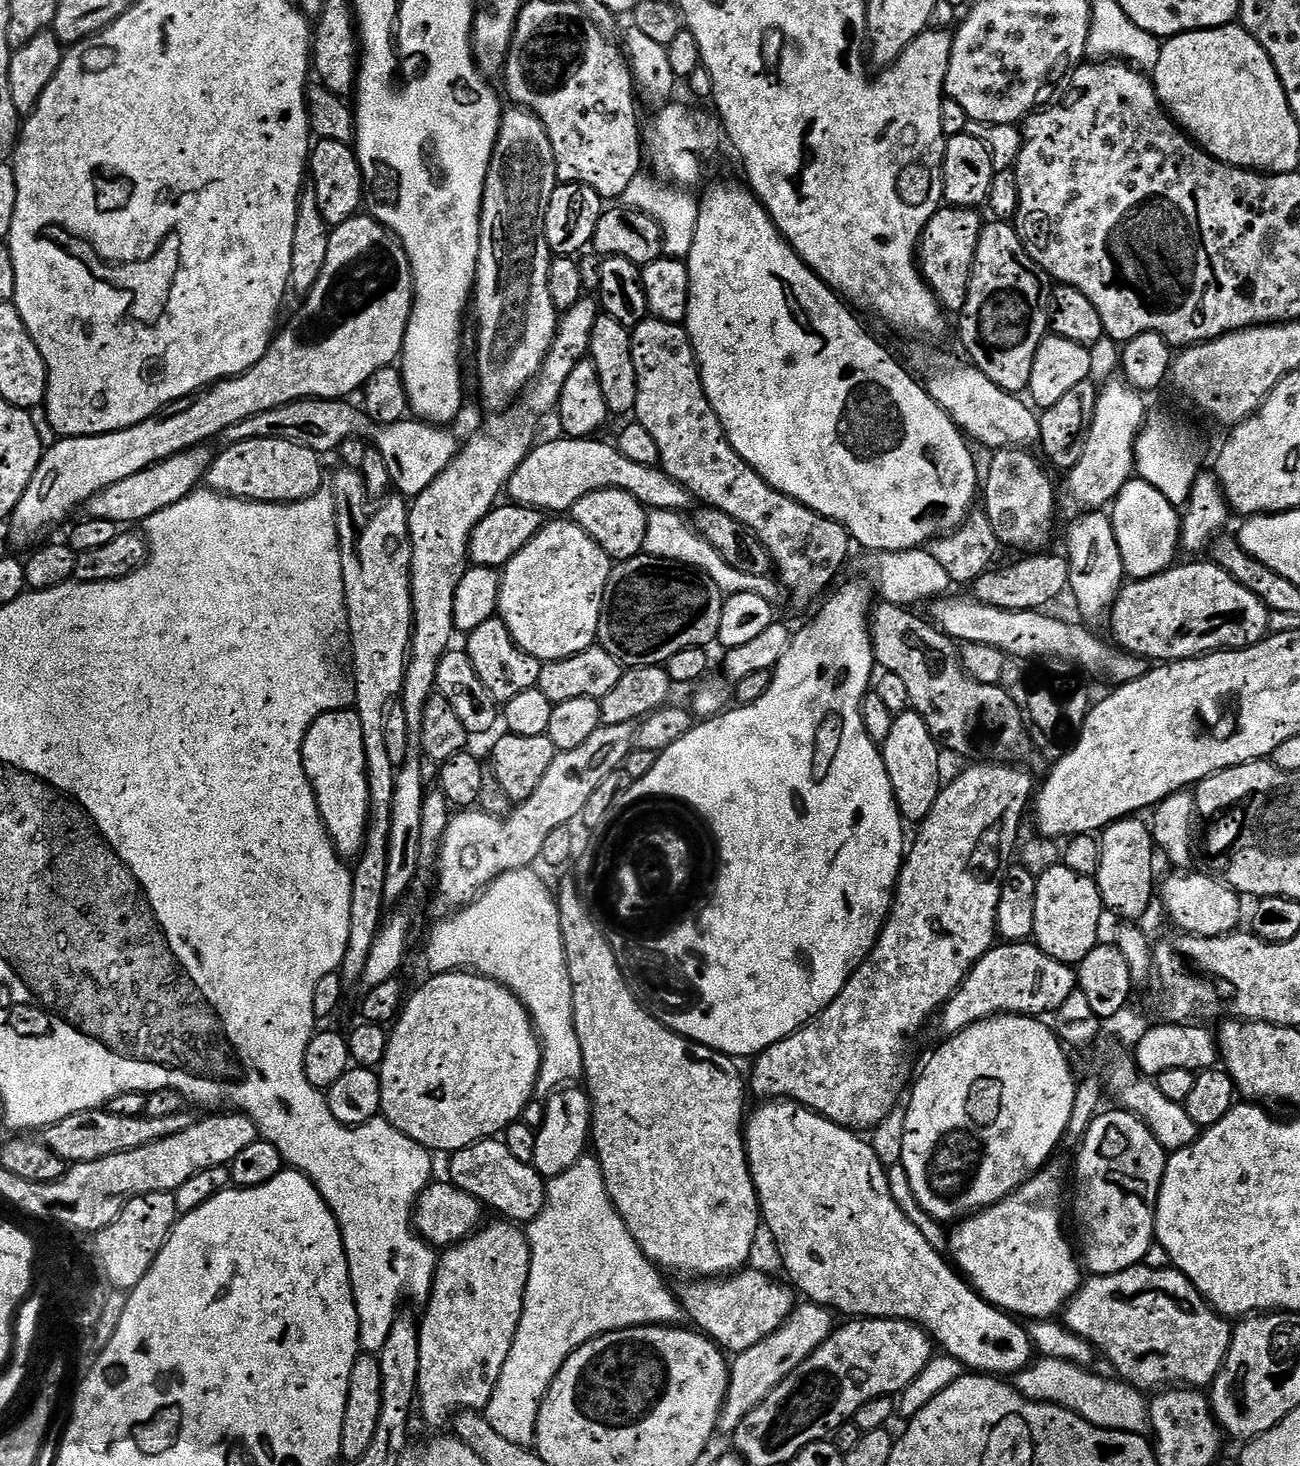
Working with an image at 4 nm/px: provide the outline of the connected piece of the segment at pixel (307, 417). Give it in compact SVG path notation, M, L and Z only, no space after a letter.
M296 400L292 404L266 410L253 420L243 420L236 425L234 432L240 438L253 436L265 440L289 440L321 454L334 451L339 444L355 436L372 436L371 447L376 448L385 459L391 487L404 498L420 496L451 466L458 455L455 438L443 427L431 426L416 418L377 426L369 421L359 407L356 408L351 408L344 400Z

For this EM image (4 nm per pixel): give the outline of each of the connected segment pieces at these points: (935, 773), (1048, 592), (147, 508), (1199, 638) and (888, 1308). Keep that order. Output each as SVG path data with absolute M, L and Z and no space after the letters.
M905 710L897 715L890 726L890 738L882 745L884 765L892 783L892 792L896 795L896 805L905 821L922 822L930 814L934 802L940 797L941 745L930 734L926 722L916 712Z
M1032 554L1004 570L987 570L973 584L973 597L979 603L992 605L998 609L1018 610L1019 612L1043 609L1068 588L1069 564L1065 555Z
M199 451L182 452L171 460L163 460L144 472L134 474L134 478L126 478L114 486L110 486L105 492L99 492L93 500L86 505L87 515L93 520L109 520L117 526L132 524L135 520L146 522L154 514L174 506L180 500L192 495L194 486L205 479L208 467L211 466L213 457L199 456Z
M1215 562L1208 564L1182 564L1177 563L1175 566L1166 569L1157 576L1148 577L1145 580L1132 580L1125 583L1116 596L1110 607L1110 617L1112 616L1112 636L1121 644L1125 653L1143 657L1149 662L1171 662L1174 660L1195 660L1197 656L1207 656L1209 652L1218 652L1221 650L1235 650L1238 648L1248 648L1251 644L1257 644L1258 641L1265 639L1269 635L1269 611L1268 607L1260 601L1258 594L1250 594L1242 582L1230 578L1226 570L1222 570Z
M783 1098L773 1099L771 1102L764 1102L756 1113L749 1115L746 1120L746 1131L744 1143L748 1153L748 1168L752 1171L752 1181L756 1187L756 1197L760 1199L760 1214L765 1229L772 1231L772 1240L784 1259L784 1268L788 1271L787 1279L794 1285L795 1291L801 1297L807 1298L811 1303L821 1305L837 1313L845 1312L848 1318L875 1318L905 1320L911 1324L919 1325L925 1330L937 1345L940 1344L947 1355L952 1356L965 1369L976 1374L991 1374L997 1378L1008 1378L1013 1374L1019 1374L1033 1361L1034 1347L1030 1337L1027 1336L1025 1325L1019 1319L1013 1318L1009 1313L1001 1312L999 1308L988 1303L971 1284L958 1278L955 1267L934 1246L929 1244L925 1235L922 1234L914 1222L907 1220L906 1214L898 1206L894 1194L890 1190L888 1181L888 1168L880 1161L880 1156L863 1140L863 1135L857 1134L853 1129L845 1128L842 1124L836 1124L811 1112L803 1104L794 1100Z

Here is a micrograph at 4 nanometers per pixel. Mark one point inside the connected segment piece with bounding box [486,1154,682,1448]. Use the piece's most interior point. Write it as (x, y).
(588, 1277)

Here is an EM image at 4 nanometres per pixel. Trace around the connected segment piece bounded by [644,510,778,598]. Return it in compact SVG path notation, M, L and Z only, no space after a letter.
M648 512L648 525L646 526L646 542L644 552L649 556L657 556L660 560L670 560L674 564L685 564L688 568L694 568L697 572L704 572L720 587L720 591L725 594L734 592L753 592L760 594L764 592L762 598L772 596L778 588L772 588L775 579L772 576L751 576L742 574L742 570L734 570L706 538L702 538L691 523L681 513L678 512Z

